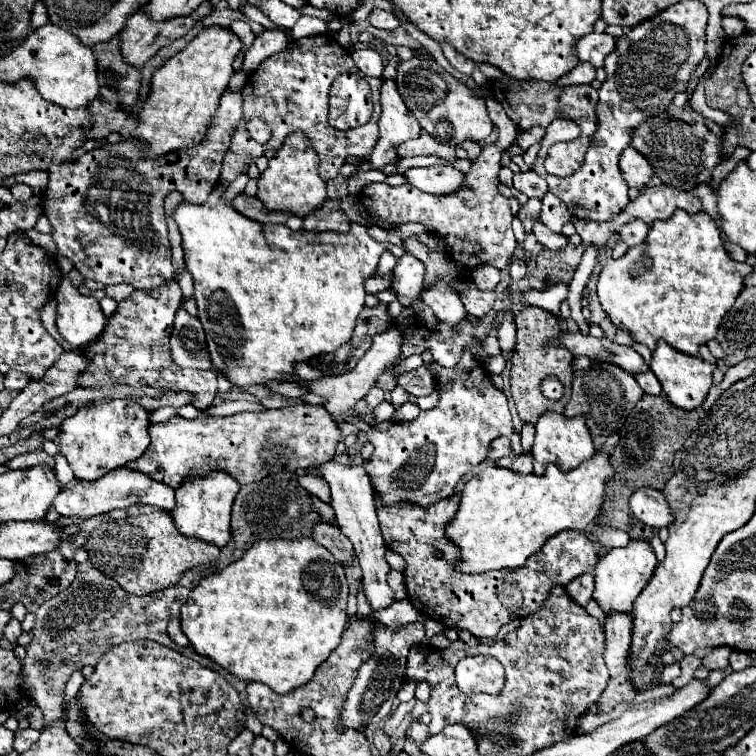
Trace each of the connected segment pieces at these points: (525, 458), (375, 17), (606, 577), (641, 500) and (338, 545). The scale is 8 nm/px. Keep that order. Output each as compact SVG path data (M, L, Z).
M520 453L516 457L504 457L504 459L498 459L496 465L502 465L502 467L512 467L514 471L520 471L520 473L532 473L532 453Z
M374 9L368 19L370 19L372 27L380 27L380 29L396 29L400 25L400 21L394 13L382 11L382 9Z
M632 539L626 547L610 549L604 557L600 557L600 565L596 565L596 571L594 571L594 577L596 577L594 599L598 599L604 613L610 613L610 611L632 613L632 603L640 595L644 585L650 581L656 565L658 565L658 559L648 539Z
M648 487L636 489L630 495L630 511L636 519L650 527L666 527L674 519L664 495Z
M320 519L314 527L312 539L318 545L324 545L328 551L332 551L332 555L336 555L336 559L340 559L340 563L344 565L346 561L350 561L350 557L354 555L354 547L350 543L350 539L340 531L338 525L326 523L324 519Z

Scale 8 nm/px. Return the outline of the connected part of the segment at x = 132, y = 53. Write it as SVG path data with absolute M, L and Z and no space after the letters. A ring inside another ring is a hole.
M138 11L132 15L122 31L122 51L128 63L142 67L160 47L170 45L182 37L194 25L192 17L170 17L166 21L154 21L148 13Z

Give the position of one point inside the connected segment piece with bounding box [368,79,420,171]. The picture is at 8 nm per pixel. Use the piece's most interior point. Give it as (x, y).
(397, 124)

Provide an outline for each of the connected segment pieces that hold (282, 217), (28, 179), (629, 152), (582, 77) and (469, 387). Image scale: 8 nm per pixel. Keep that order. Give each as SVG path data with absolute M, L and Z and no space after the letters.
M238 193L234 197L232 205L242 215L246 215L254 221L260 221L260 223L286 223L292 217L292 213L288 213L288 211L276 211L276 213L266 211L264 203L258 197L250 197L246 193Z
M34 171L34 173L21 173L18 177L8 179L4 185L10 187L12 183L24 183L32 188L35 195L42 195L48 184L48 173L46 171Z
M628 147L620 155L620 171L622 171L628 187L636 187L636 189L648 185L654 175L654 169L648 163L648 159L634 147Z
M576 65L570 73L562 75L556 83L556 87L570 87L570 85L582 85L582 83L592 83L596 79L596 69L588 65Z
M464 349L456 367L442 367L436 361L426 365L436 373L436 391L440 395L438 405L410 422L390 423L386 431L378 431L366 423L360 415L350 417L374 445L372 459L364 465L370 475L372 487L380 493L384 503L398 501L418 503L428 507L454 493L456 483L478 463L482 463L490 451L490 443L500 435L512 435L512 415L504 391L490 383L490 373L476 355Z

